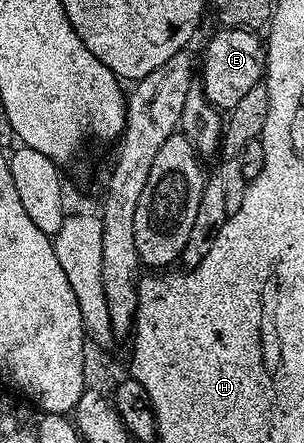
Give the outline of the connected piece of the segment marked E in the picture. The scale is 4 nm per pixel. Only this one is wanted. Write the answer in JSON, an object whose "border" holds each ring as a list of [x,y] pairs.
{"border":[[[230,27],[221,32],[205,47],[205,64],[199,67],[199,83],[203,93],[214,107],[228,113],[250,89],[262,82],[265,74],[266,48],[256,39],[252,30]]]}

